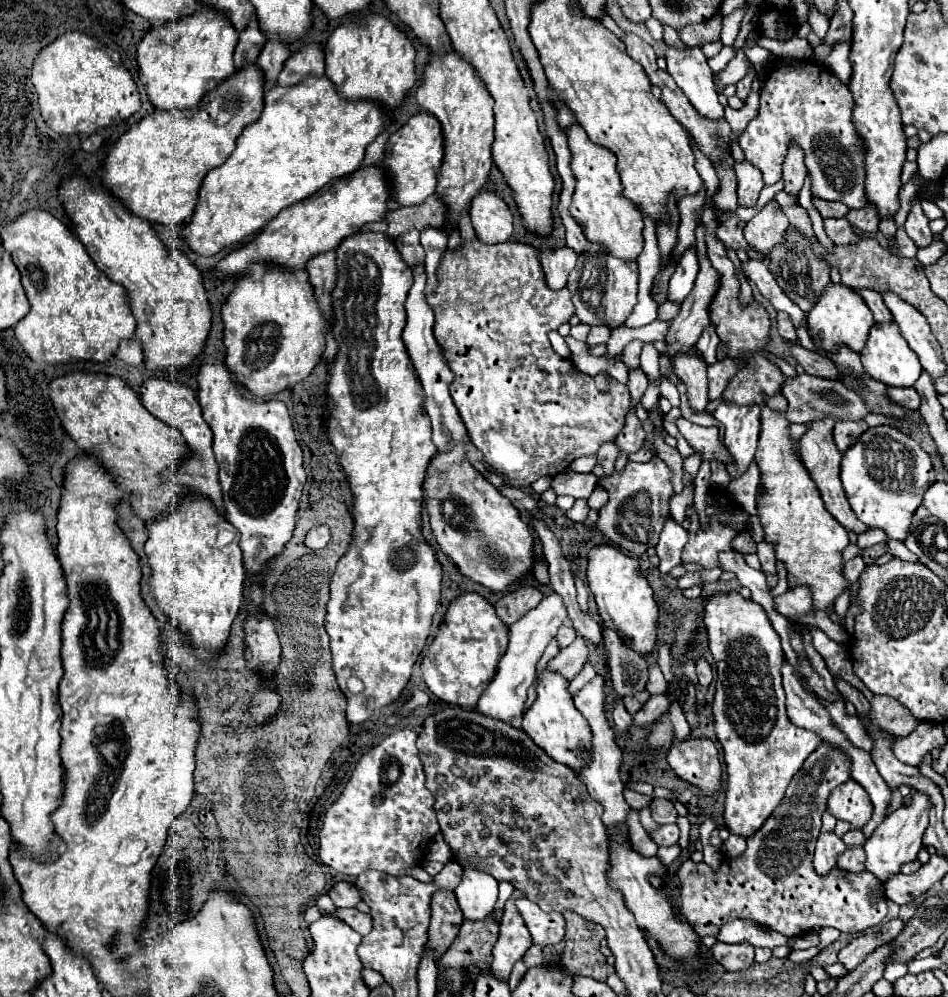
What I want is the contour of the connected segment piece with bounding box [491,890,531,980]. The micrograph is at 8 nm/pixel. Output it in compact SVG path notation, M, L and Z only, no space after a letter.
M515 890L505 904L505 912L499 926L499 940L493 946L493 974L507 980L513 964L527 952L531 946L531 934L515 906L517 898L525 898L521 890Z

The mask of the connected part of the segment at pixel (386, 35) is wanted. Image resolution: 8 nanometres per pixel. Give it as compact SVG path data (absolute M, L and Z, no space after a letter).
M365 14L335 28L325 46L325 76L333 78L343 98L371 98L387 104L391 110L403 102L409 88L415 86L415 48L411 38L381 14Z

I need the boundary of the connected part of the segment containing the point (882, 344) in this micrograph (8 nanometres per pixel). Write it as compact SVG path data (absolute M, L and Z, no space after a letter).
M875 324L869 330L869 340L867 340L865 348L861 350L861 362L863 362L865 372L871 378L875 378L887 386L909 388L917 382L917 378L923 372L917 354L913 354L913 350L909 350L909 344L905 342L905 338L901 338L901 332L897 330L895 324Z

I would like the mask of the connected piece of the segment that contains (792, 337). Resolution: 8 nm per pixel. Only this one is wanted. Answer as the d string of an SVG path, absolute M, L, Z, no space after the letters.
M785 312L777 314L777 332L779 332L779 336L783 340L797 342L797 332L795 332L795 328L793 328L793 324L791 324L791 320L789 320L789 316Z

